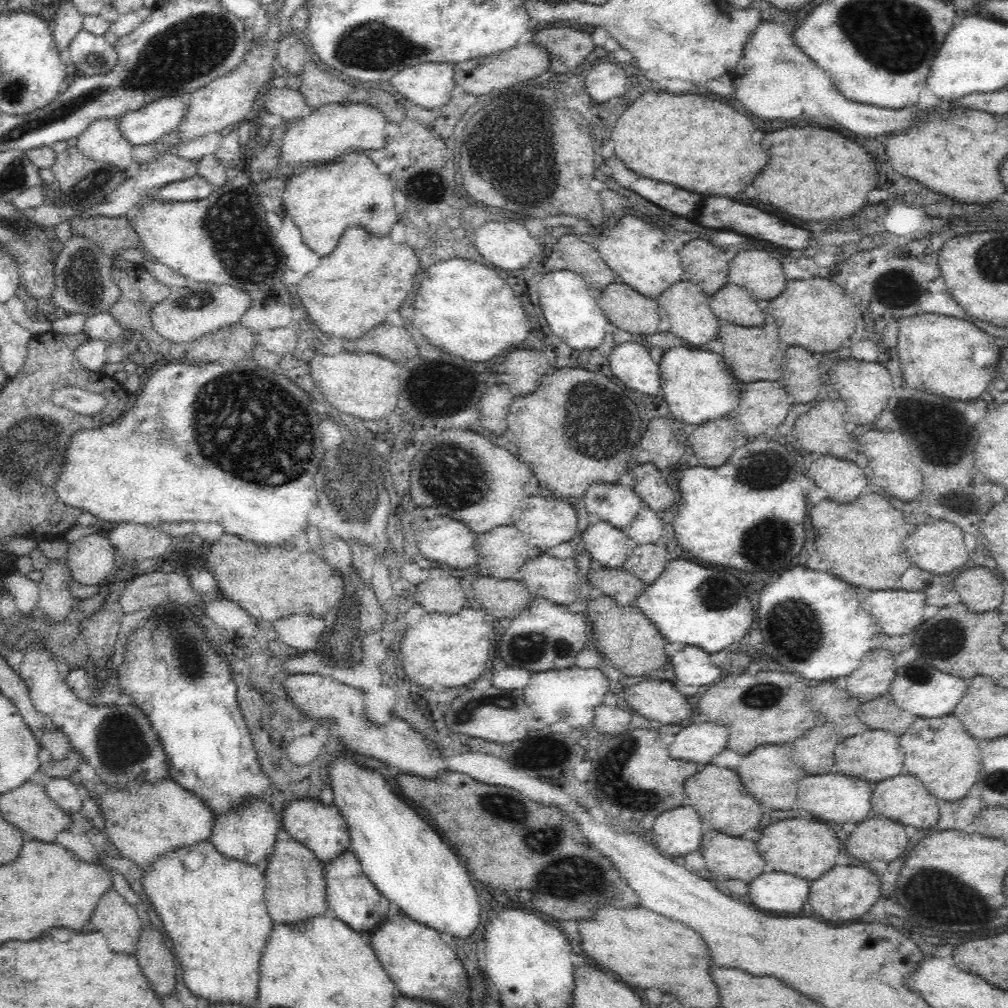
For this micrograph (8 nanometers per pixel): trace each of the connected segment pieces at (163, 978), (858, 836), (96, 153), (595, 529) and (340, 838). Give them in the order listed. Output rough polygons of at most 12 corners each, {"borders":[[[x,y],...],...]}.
{"borders":[[[142,927],[136,958],[158,996],[175,992],[173,950]],[[868,818],[845,846],[861,861],[892,862],[910,832],[900,821]],[[97,119],[78,137],[86,157],[118,168],[134,165],[118,119]],[[596,519],[579,547],[604,568],[622,569],[632,545],[622,530]],[[314,798],[284,806],[282,828],[321,863],[351,848],[337,806]]]}

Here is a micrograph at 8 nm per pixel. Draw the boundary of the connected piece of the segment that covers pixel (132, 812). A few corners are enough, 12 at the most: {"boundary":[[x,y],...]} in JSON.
{"boundary":[[170,776],[101,783],[97,804],[141,871],[210,839],[215,814]]}

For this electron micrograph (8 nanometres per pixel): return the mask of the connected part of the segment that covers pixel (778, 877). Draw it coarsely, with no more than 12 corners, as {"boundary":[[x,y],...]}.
{"boundary":[[769,868],[748,882],[751,904],[798,912],[809,883]]}

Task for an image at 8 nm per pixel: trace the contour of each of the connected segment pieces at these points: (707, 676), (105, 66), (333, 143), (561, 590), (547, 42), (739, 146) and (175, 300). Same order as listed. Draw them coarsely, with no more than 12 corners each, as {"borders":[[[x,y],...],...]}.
{"borders":[[[686,645],[669,660],[676,681],[703,690],[720,678],[708,652]],[[82,30],[65,59],[77,73],[106,74],[118,62],[104,35]],[[358,102],[320,106],[279,158],[321,164],[384,148],[387,120]],[[542,551],[520,568],[536,594],[570,605],[583,593],[574,557]],[[546,28],[530,35],[545,46],[550,72],[574,70],[595,45],[588,32]],[[648,90],[614,123],[640,176],[732,198],[768,164],[728,104]],[[231,284],[173,287],[150,311],[170,342],[238,324],[249,293]]]}

